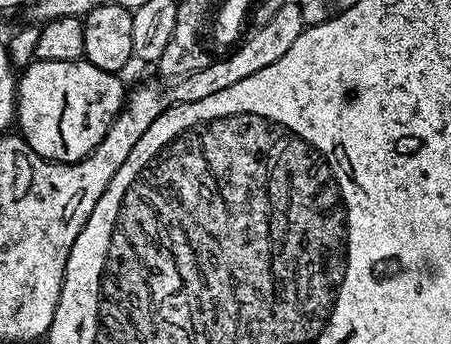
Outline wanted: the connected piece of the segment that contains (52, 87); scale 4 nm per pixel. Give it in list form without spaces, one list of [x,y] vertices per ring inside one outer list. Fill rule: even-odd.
[[[35,60],[21,71],[18,83],[16,126],[21,137],[49,162],[78,162],[104,140],[112,120],[127,97],[118,74],[109,74],[85,60],[43,62]]]

